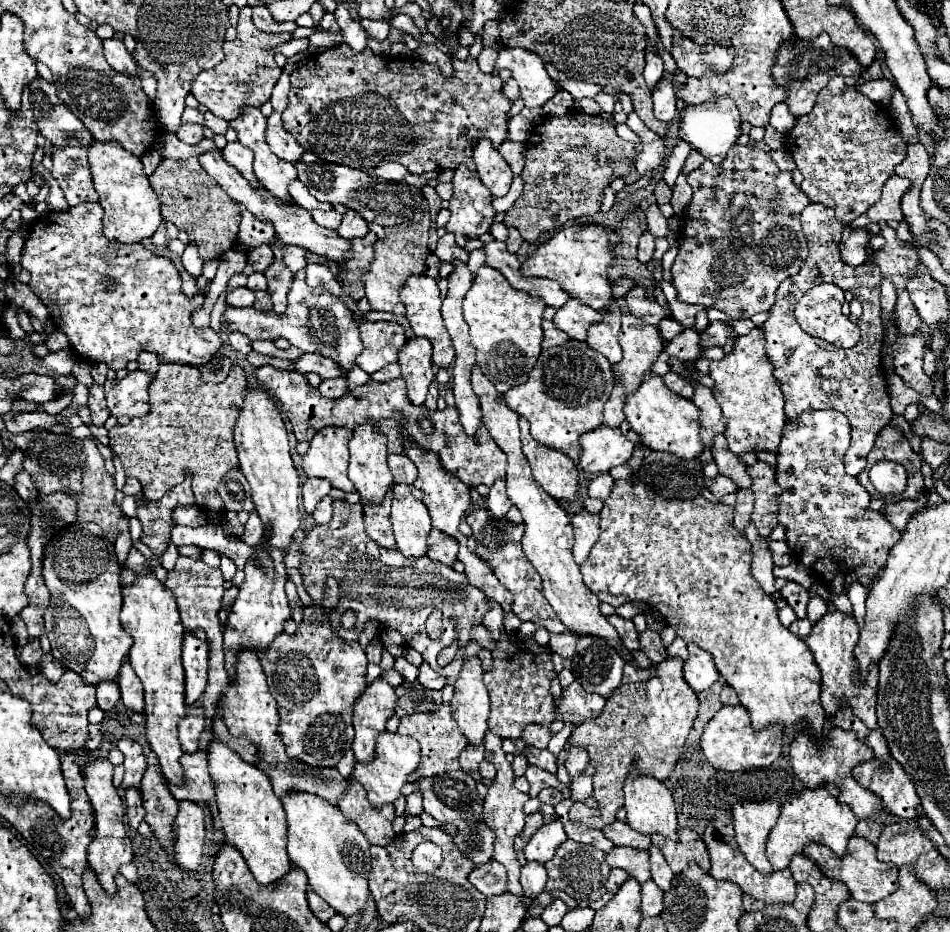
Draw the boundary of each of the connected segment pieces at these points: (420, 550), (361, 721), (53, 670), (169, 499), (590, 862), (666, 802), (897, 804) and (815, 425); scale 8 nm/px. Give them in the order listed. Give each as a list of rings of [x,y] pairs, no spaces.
[[[394,484],[392,500],[392,530],[396,548],[408,558],[420,558],[426,550],[426,538],[432,530],[428,508],[422,504],[422,490],[410,484]]]
[[[378,678],[356,698],[352,724],[356,730],[352,752],[358,762],[370,762],[376,746],[376,734],[386,730],[386,720],[394,714],[396,694],[384,678]]]
[[[44,654],[42,656],[42,660],[40,660],[40,664],[38,664],[38,670],[40,670],[40,674],[48,680],[48,682],[58,682],[60,680],[60,676],[66,672],[66,670],[60,670],[60,666],[56,666],[54,664],[54,658],[50,656],[50,654]]]
[[[188,482],[174,486],[160,500],[146,500],[136,496],[138,520],[142,522],[142,542],[156,554],[162,556],[170,544],[170,530],[176,526],[174,508],[194,506],[194,492]]]
[[[566,840],[554,854],[552,860],[548,860],[546,864],[548,870],[548,882],[546,882],[546,890],[562,890],[568,896],[572,896],[574,900],[600,900],[606,894],[606,880],[610,874],[610,866],[606,864],[604,852],[588,846],[588,844],[580,844],[574,840]]]
[[[636,768],[630,770],[626,782],[624,782],[624,794],[626,794],[626,812],[628,812],[628,824],[632,830],[640,834],[662,834],[666,838],[676,838],[676,804],[672,798],[672,792],[656,778],[640,774]]]
[[[890,756],[872,758],[852,770],[852,778],[882,800],[882,808],[900,818],[916,818],[920,796],[904,768]]]
[[[806,410],[798,420],[786,420],[776,452],[776,474],[782,488],[778,522],[786,528],[786,544],[804,568],[820,574],[830,584],[834,594],[846,594],[848,586],[854,582],[870,586],[878,580],[890,548],[900,540],[900,532],[880,512],[868,510],[870,496],[864,486],[844,472],[844,452],[848,446],[850,424],[844,414],[834,410]]]

